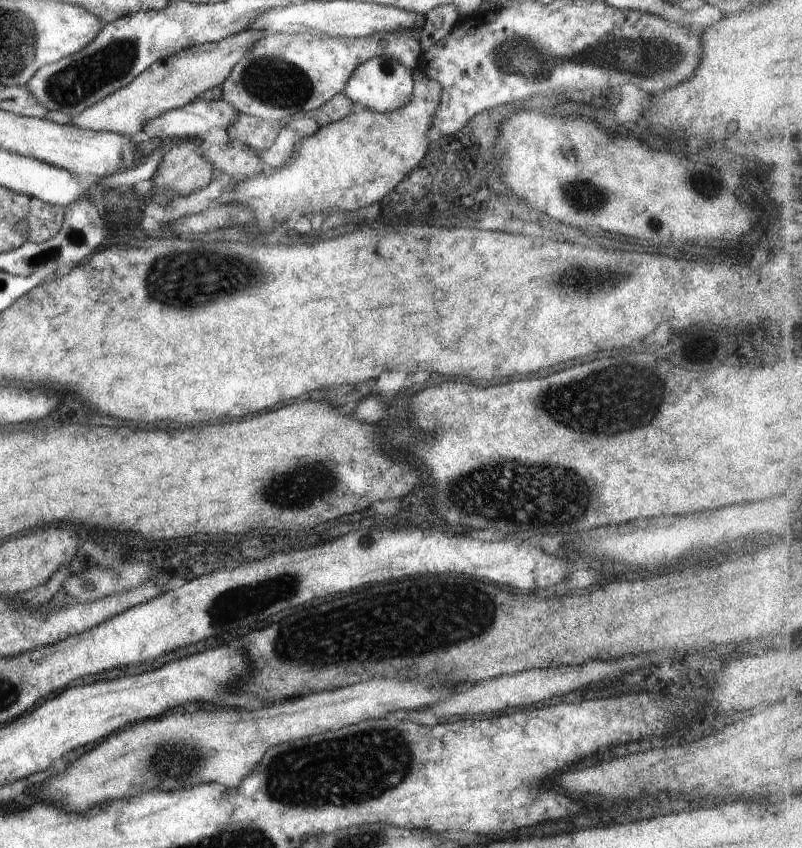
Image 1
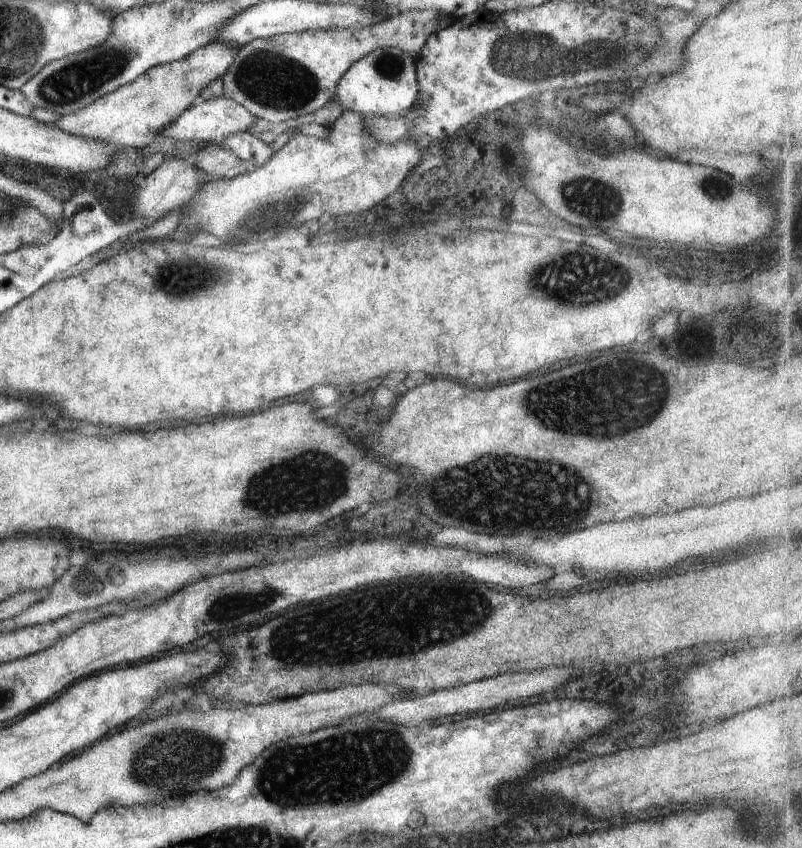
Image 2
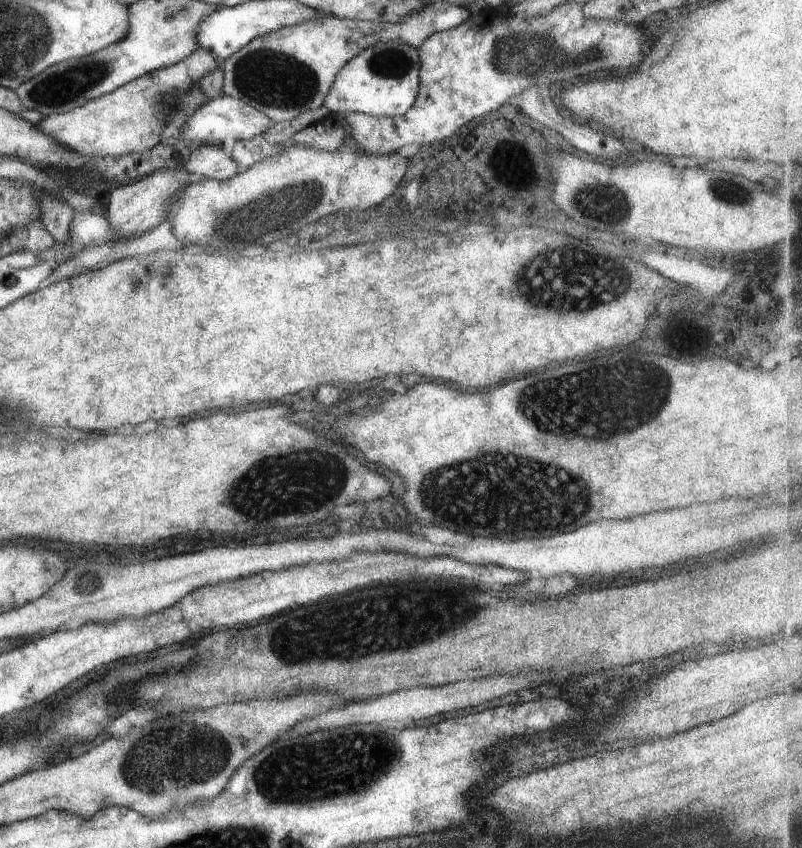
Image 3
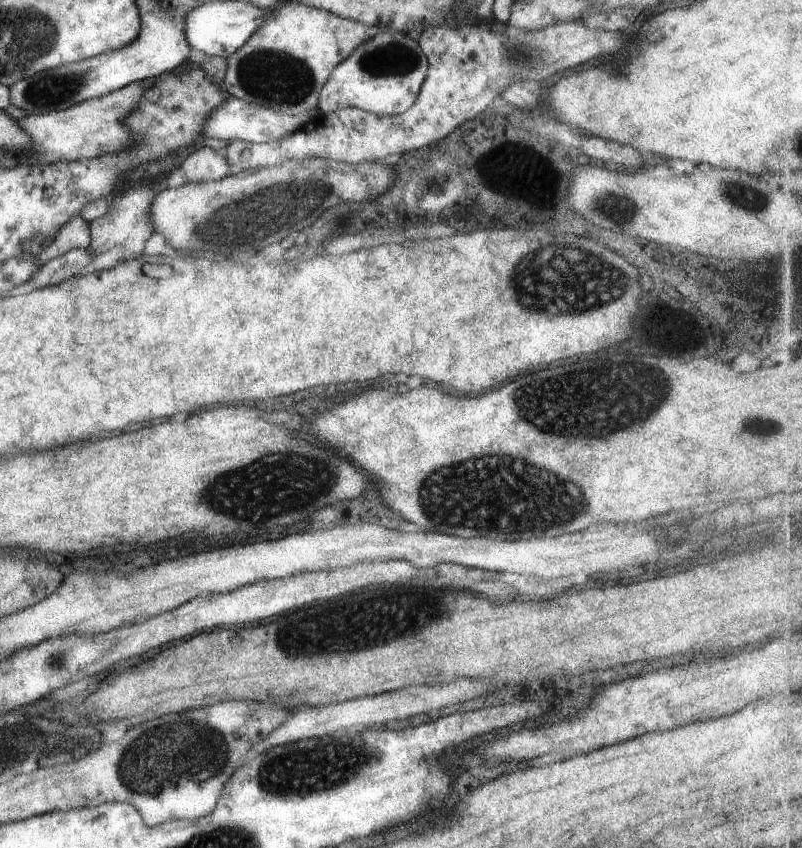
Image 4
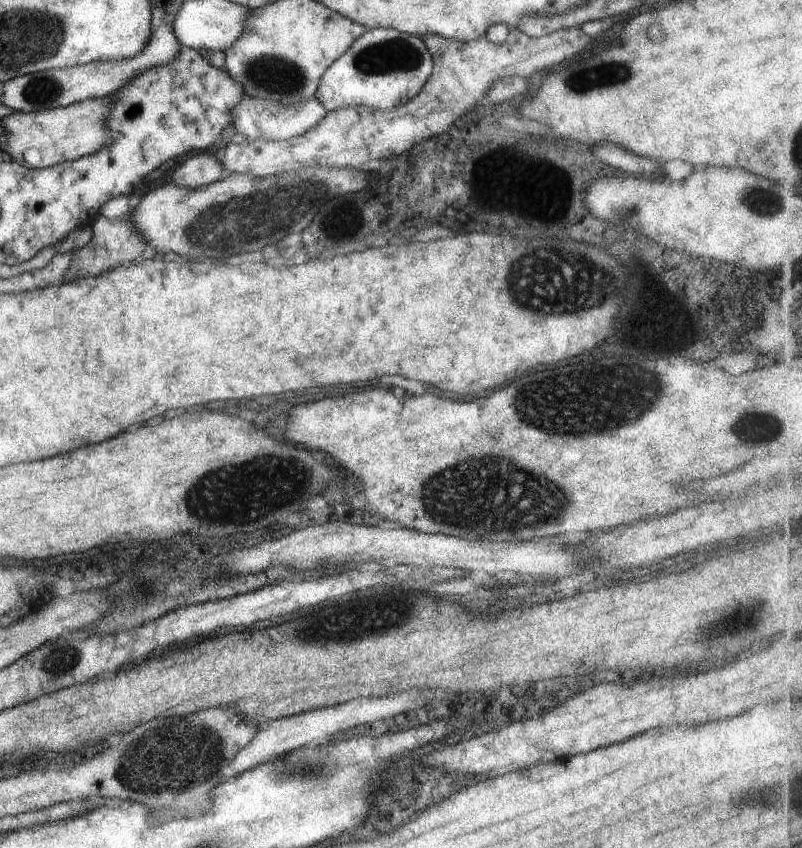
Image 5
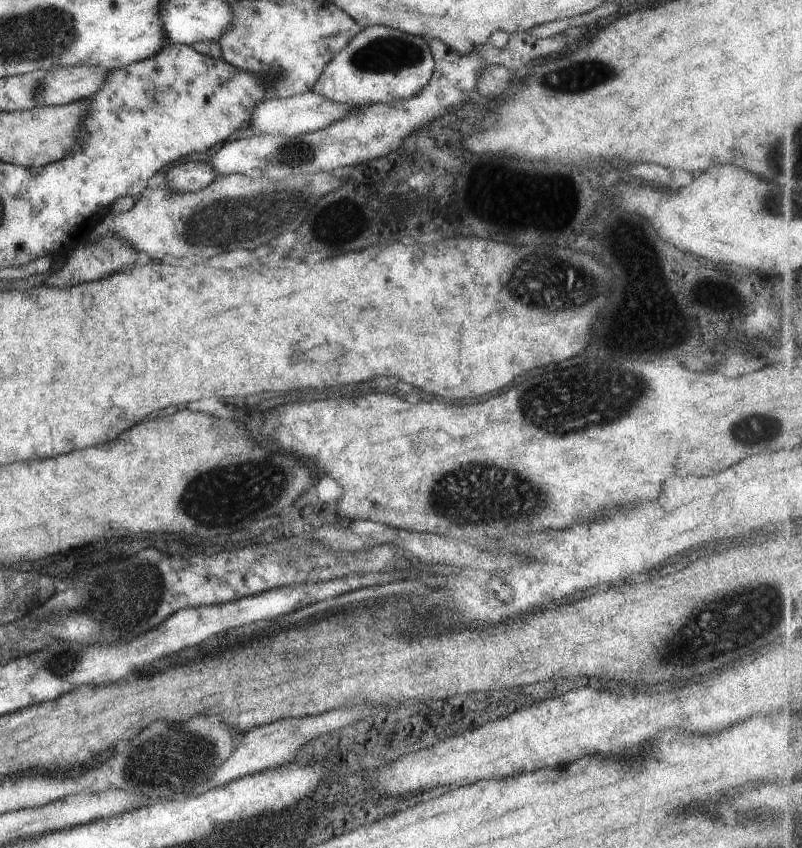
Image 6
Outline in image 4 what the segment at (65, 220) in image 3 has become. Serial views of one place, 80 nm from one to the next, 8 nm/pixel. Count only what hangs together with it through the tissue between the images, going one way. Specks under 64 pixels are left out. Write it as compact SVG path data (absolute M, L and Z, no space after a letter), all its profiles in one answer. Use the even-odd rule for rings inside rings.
M79 215L69 218L63 226L57 229L49 246L35 257L40 266L48 260L65 254L68 250L87 248L90 244L88 230L88 224Z

